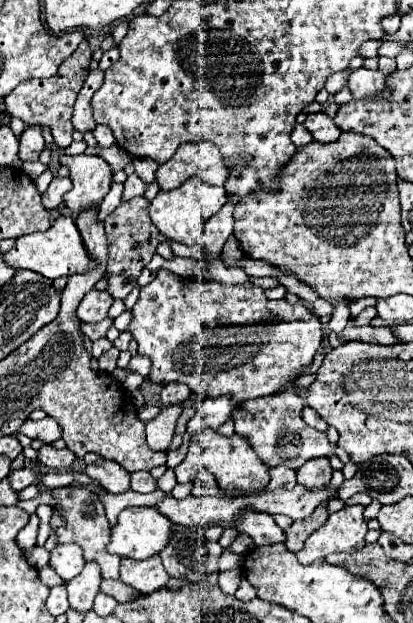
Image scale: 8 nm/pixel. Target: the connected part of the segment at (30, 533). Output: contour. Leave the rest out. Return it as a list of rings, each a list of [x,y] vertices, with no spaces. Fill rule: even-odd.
[[[31,516],[29,524],[25,528],[21,528],[21,532],[17,534],[17,544],[21,550],[29,550],[35,546],[37,540],[37,526],[39,526],[39,518]]]

